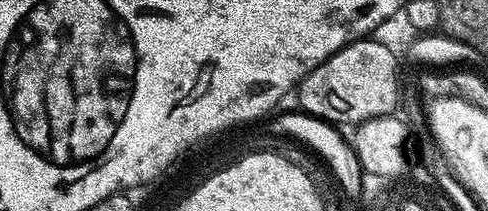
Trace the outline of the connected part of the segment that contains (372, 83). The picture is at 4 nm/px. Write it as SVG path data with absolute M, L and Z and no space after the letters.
M372 38L348 44L306 74L296 93L300 111L337 126L356 126L371 118L396 113L399 108L397 62L398 57L391 50Z

